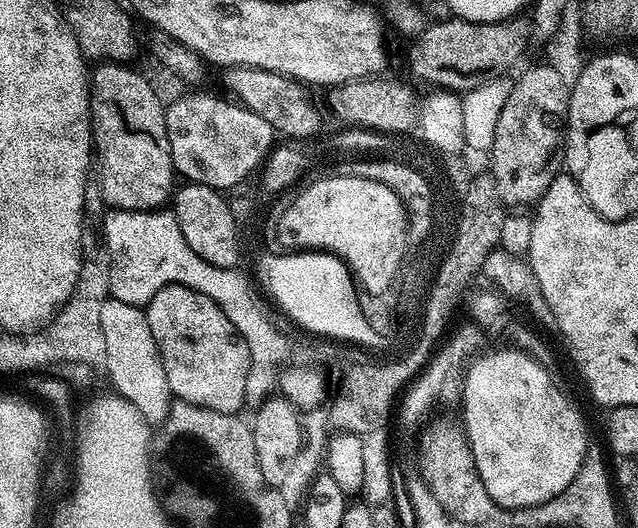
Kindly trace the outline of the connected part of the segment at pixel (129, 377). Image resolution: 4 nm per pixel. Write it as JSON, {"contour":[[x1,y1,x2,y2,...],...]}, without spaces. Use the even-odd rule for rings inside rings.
{"contour":[[109,300,105,303,100,323,104,325,106,334,103,368,110,376,116,395,135,406,135,410,139,410,150,425,157,426,168,420,171,403,169,383,163,370,159,346,151,334,151,326,147,326,144,307]]}

